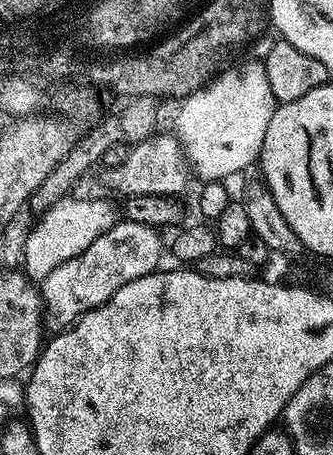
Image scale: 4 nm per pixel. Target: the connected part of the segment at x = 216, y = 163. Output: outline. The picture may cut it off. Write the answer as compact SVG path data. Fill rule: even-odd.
M265 62L246 63L239 69L238 75L231 69L223 70L214 76L205 87L181 100L178 111L177 138L180 140L188 161L195 172L203 175L203 180L229 180L229 175L238 175L250 166L259 162L264 145L264 133L268 129L268 121L272 121L272 113L276 100L272 93L272 85L268 85L268 73Z

